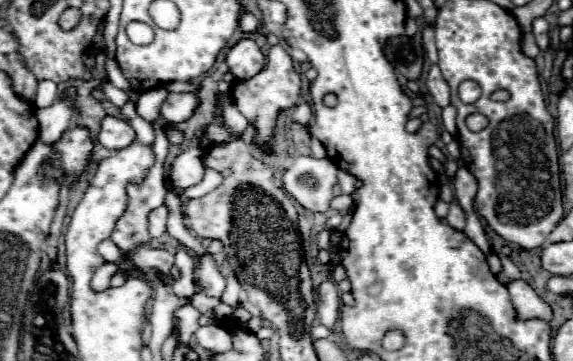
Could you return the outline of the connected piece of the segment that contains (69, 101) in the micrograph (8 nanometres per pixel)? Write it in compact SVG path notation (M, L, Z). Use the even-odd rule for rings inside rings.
M68 89L62 99L56 99L52 107L36 109L36 117L40 123L40 141L46 145L62 139L64 131L70 127L70 119L74 115L74 89Z

